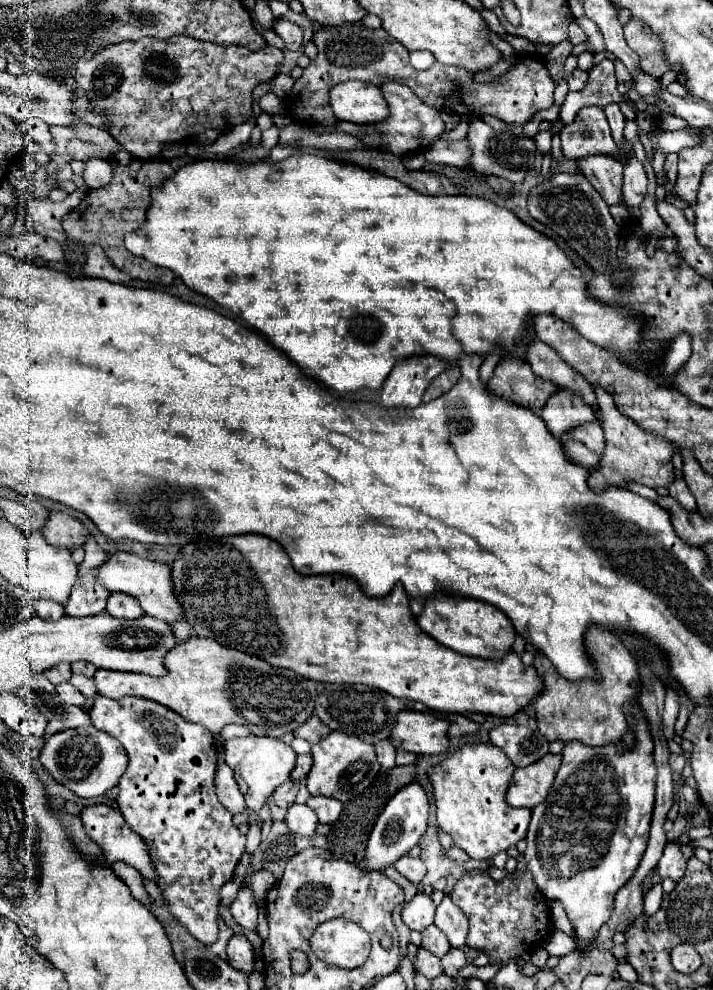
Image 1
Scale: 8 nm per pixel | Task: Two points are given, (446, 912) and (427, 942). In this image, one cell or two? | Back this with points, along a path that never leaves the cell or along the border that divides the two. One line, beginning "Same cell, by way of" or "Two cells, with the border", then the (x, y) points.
Two cells, with the border (433, 925), (436, 925), (442, 932), (444, 932), (445, 939), (448, 939), (449, 947), (451, 949)

